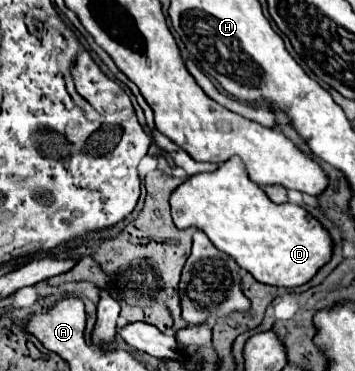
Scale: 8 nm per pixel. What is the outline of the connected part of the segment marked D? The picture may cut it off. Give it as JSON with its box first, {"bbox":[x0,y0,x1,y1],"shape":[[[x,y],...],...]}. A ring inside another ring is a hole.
{"bbox":[170,159,332,287],"shape":[[[230,159],[222,163],[214,173],[198,173],[188,177],[170,197],[172,219],[178,229],[196,227],[208,235],[208,239],[222,253],[230,255],[242,269],[252,273],[252,277],[260,283],[274,287],[300,287],[308,283],[320,267],[324,267],[332,257],[332,237],[322,227],[322,223],[312,217],[306,209],[286,203],[276,205],[268,199],[268,195],[248,179],[244,165],[240,159]]]}

